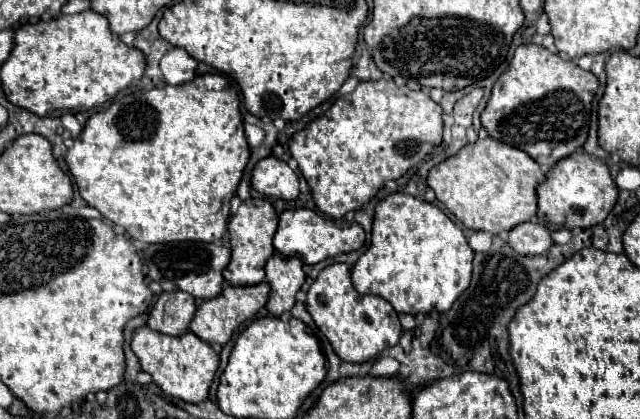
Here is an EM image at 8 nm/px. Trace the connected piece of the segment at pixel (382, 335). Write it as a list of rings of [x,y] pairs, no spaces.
[[[334,264],[320,270],[318,278],[308,288],[306,310],[310,312],[318,330],[330,340],[334,352],[346,362],[360,364],[374,360],[386,348],[396,346],[402,334],[396,310],[384,298],[358,294],[350,280],[350,268],[344,264]]]

